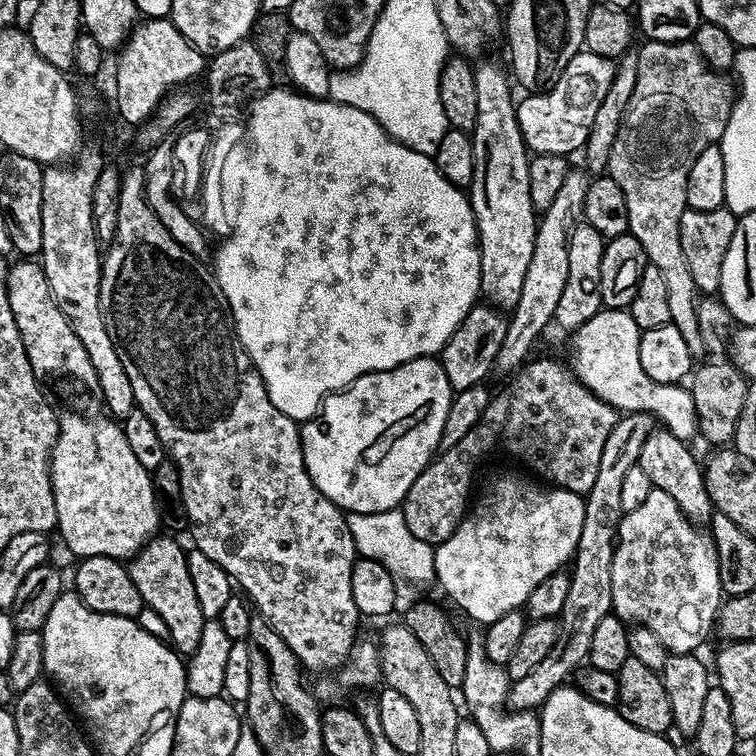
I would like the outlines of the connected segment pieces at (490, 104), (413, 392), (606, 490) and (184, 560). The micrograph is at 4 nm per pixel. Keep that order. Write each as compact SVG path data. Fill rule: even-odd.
M496 64L475 65L478 90L478 122L472 131L474 178L470 189L472 213L476 219L476 236L480 240L480 296L497 310L512 310L522 298L523 282L534 256L538 214L530 202L530 153L522 138L516 117L517 101L512 100L510 76Z
M419 356L405 364L394 366L390 370L367 372L365 376L358 377L347 388L334 392L330 396L325 396L319 412L312 419L303 421L300 429L300 441L304 451L304 469L308 471L314 486L318 486L321 494L330 502L338 505L345 513L365 516L375 512L389 512L392 508L400 508L410 490L410 486L414 486L414 478L418 478L418 474L422 474L422 470L427 464L431 464L437 455L440 439L442 438L442 430L446 423L447 411L450 410L453 395L454 390L446 378L446 370L440 365L439 359L430 356Z
M647 412L621 415L614 430L610 430L610 438L606 438L606 446L602 446L598 478L594 478L594 486L590 486L584 496L582 534L578 534L576 554L570 561L570 591L566 593L566 602L558 617L558 638L550 653L534 666L534 670L530 670L525 678L515 680L509 685L506 702L513 711L539 709L553 690L567 681L566 676L570 676L581 662L587 661L590 641L594 638L594 630L598 630L598 622L602 622L602 618L612 612L610 570L614 562L616 535L625 513L622 506L622 482L627 480L629 472L637 467L642 454L642 442L646 442L653 427L653 417Z
M157 534L127 561L126 567L134 586L138 586L138 594L142 594L145 605L153 608L162 617L162 622L166 622L170 644L181 657L187 658L194 650L198 650L198 638L202 638L202 626L205 619L202 609L198 606L198 597L194 594L194 582L190 582L190 570L188 569L188 552L178 541L175 535Z

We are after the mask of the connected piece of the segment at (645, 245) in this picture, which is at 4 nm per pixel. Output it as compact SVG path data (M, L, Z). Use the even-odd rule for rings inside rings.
M648 40L638 48L636 57L638 82L634 82L634 95L626 106L618 138L614 138L606 172L626 194L630 236L644 251L648 263L658 266L666 282L671 324L682 330L693 357L700 358L705 350L696 313L698 289L690 278L680 237L682 214L688 207L686 178L690 178L694 158L708 144L719 144L738 92L733 81L725 73L715 72L689 41L671 44Z

